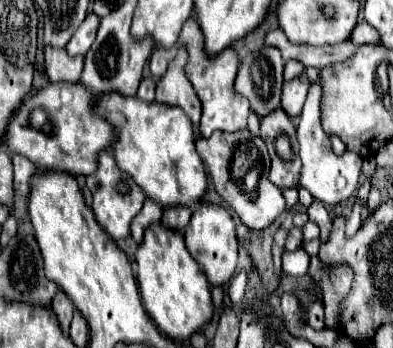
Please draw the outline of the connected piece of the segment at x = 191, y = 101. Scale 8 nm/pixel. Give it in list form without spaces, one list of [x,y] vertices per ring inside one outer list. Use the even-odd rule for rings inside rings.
[[[180,47],[176,57],[168,65],[168,71],[158,81],[156,101],[170,105],[170,107],[180,107],[190,117],[192,125],[198,127],[202,107],[200,107],[200,99],[196,97],[192,83],[188,81],[186,63],[188,63],[188,51]]]

